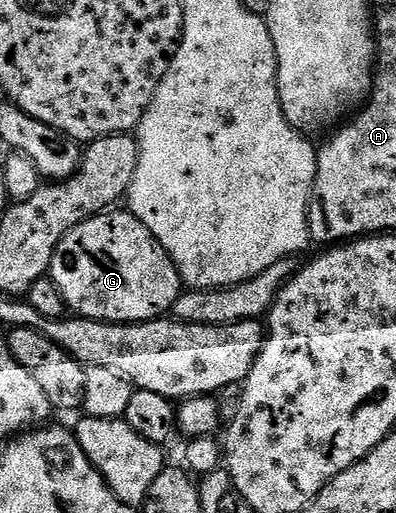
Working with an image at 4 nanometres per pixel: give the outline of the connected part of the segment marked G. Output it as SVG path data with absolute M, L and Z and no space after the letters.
M105 211L97 213L96 216L83 221L81 225L75 225L71 231L64 236L58 243L58 247L52 255L52 266L50 268L50 280L56 284L56 290L59 291L65 306L75 316L83 317L89 321L110 321L113 323L139 323L141 321L154 321L163 318L165 314L172 308L172 304L178 299L178 295L182 291L182 282L180 272L174 267L174 263L170 259L170 255L166 255L166 251L158 243L158 239L154 239L154 235L150 235L147 227L139 221L139 219L130 211L124 213L112 213L116 211Z

